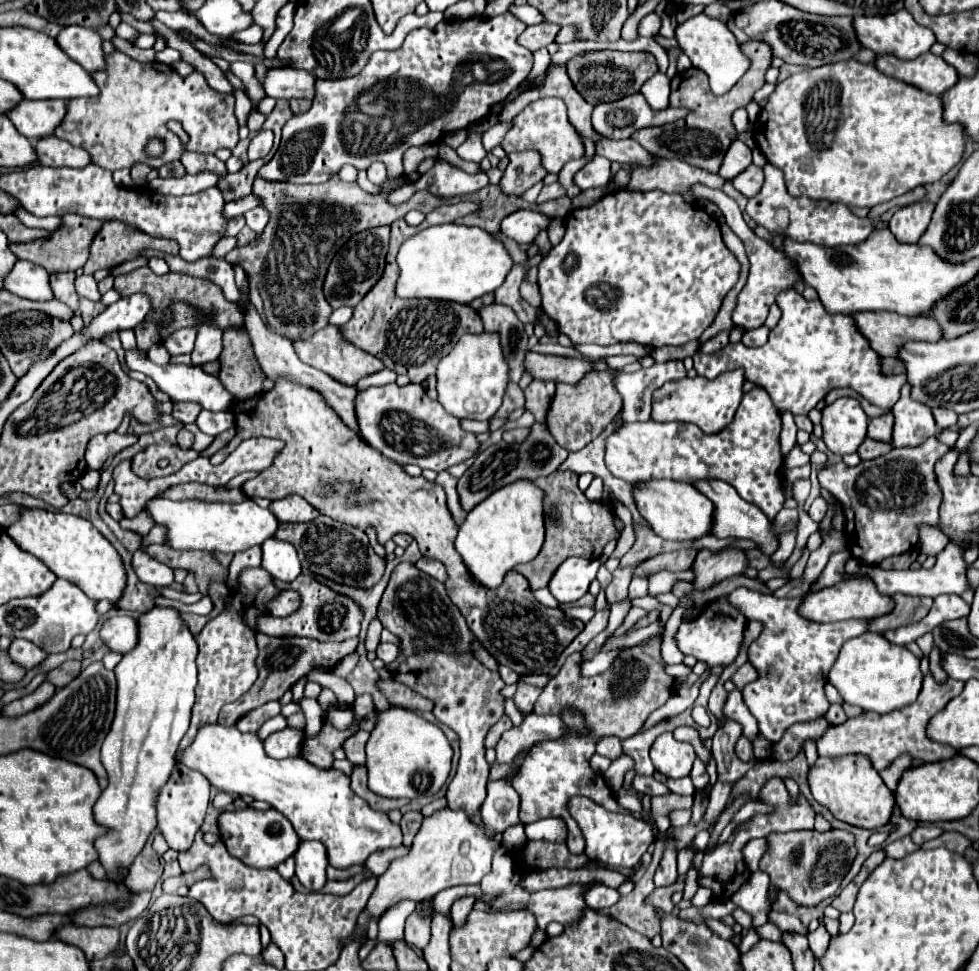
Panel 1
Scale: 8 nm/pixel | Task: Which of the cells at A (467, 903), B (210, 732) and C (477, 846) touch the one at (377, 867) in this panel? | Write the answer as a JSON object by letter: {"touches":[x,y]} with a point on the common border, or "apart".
{"A":"apart","B":{"touches":[381,849]},"C":{"touches":[393,860]}}

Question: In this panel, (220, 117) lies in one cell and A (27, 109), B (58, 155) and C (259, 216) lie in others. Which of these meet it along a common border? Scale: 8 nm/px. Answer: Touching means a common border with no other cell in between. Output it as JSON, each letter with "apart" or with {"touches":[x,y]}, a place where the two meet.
{"A":{"touches":[62,118]},"B":{"touches":[74,145]},"C":"apart"}

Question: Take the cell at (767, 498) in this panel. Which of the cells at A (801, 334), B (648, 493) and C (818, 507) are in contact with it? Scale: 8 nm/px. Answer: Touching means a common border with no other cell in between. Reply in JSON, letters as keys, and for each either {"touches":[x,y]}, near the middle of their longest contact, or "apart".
{"A":{"touches":[769,398]},"B":{"touches":[662,478]},"C":"apart"}

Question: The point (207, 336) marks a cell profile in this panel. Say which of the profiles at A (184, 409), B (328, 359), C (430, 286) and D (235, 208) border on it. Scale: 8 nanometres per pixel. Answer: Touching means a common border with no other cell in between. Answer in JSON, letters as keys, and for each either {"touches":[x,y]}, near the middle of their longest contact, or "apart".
{"A":"apart","B":"apart","C":"apart","D":"apart"}

